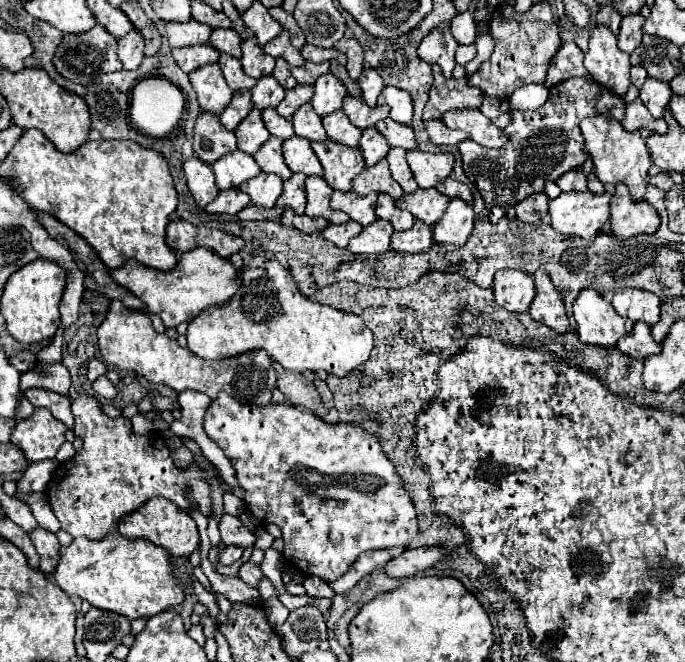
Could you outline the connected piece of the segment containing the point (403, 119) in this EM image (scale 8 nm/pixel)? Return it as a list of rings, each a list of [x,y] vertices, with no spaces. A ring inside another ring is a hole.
[[[384,87],[378,97],[378,105],[390,107],[390,117],[402,125],[410,125],[412,121],[412,97],[396,87]]]

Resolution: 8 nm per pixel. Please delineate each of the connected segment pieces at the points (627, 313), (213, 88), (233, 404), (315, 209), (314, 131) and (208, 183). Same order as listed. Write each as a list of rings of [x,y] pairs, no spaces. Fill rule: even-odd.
[[[624,289],[612,297],[612,307],[620,317],[630,319],[632,323],[642,321],[650,327],[660,321],[660,305],[662,301],[654,293],[640,289]]]
[[[214,63],[192,71],[190,83],[198,95],[198,103],[202,111],[222,115],[222,111],[228,107],[232,99],[232,89],[228,89],[224,75],[220,73],[220,67]]]
[[[220,393],[206,409],[204,431],[230,459],[244,489],[242,501],[248,511],[264,523],[274,523],[282,529],[284,559],[302,575],[316,575],[328,583],[336,581],[352,567],[360,553],[406,547],[418,535],[416,511],[398,473],[384,457],[376,435],[354,423],[330,425],[294,405],[270,403],[256,407]]]
[[[306,177],[306,215],[308,217],[324,217],[330,223],[342,225],[346,223],[350,217],[346,213],[334,211],[328,203],[330,203],[330,195],[332,189],[328,187],[328,183],[322,177]]]
[[[302,105],[294,117],[292,117],[292,123],[294,123],[294,131],[298,137],[304,137],[308,141],[324,141],[326,139],[326,133],[324,133],[324,127],[322,127],[322,119],[320,115],[314,113],[312,105]]]
[[[190,157],[184,163],[184,175],[188,181],[188,189],[200,207],[206,207],[218,195],[212,169],[198,157]]]

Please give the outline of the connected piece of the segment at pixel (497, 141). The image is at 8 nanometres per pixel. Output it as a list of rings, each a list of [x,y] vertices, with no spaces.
[[[448,111],[442,115],[442,121],[448,129],[466,131],[470,139],[482,147],[504,147],[508,141],[508,137],[494,127],[492,121],[482,115],[482,111]]]

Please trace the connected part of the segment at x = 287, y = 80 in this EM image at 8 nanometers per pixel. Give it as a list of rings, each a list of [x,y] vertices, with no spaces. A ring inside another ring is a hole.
[[[276,59],[276,67],[274,67],[274,73],[272,77],[284,87],[284,89],[292,89],[296,87],[296,79],[290,75],[290,67],[284,59]]]

